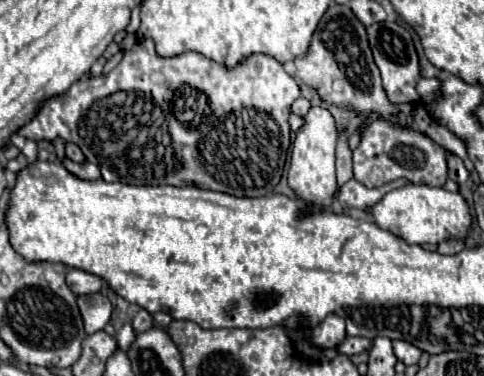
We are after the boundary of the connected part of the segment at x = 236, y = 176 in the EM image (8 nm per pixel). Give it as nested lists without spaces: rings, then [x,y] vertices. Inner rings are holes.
[[[141,39],[133,49],[125,51],[113,71],[79,79],[69,91],[45,103],[19,133],[33,141],[55,141],[59,137],[65,143],[75,143],[85,153],[85,159],[101,169],[105,181],[173,187],[185,183],[235,197],[263,197],[271,195],[281,179],[291,145],[287,117],[299,93],[297,81],[269,55],[249,55],[229,69],[195,51],[163,59],[151,39]]]

